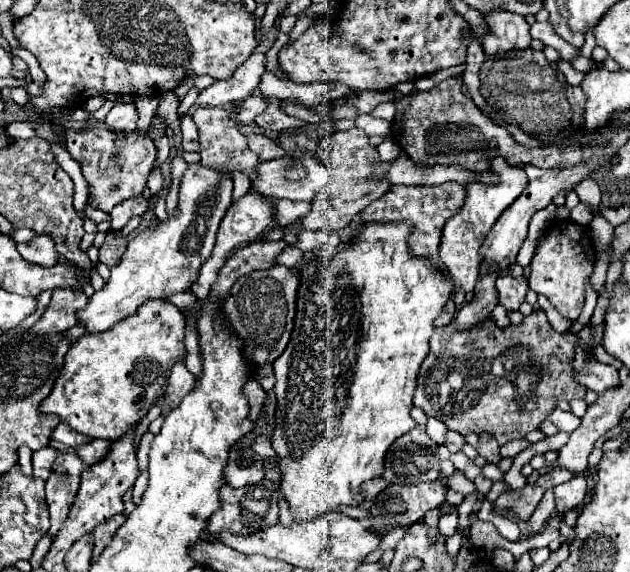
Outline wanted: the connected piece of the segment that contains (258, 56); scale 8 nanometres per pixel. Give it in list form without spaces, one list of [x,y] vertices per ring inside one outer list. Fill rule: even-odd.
[[[273,27],[269,31],[267,41],[257,45],[257,49],[251,53],[251,57],[233,73],[231,79],[217,81],[215,85],[203,89],[199,99],[197,99],[197,105],[199,107],[217,107],[217,105],[223,105],[223,103],[233,103],[233,101],[247,99],[259,87],[261,75],[265,73],[265,69],[263,69],[265,53],[273,45],[277,33],[279,33],[277,27]]]

